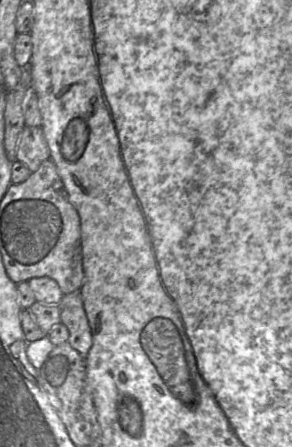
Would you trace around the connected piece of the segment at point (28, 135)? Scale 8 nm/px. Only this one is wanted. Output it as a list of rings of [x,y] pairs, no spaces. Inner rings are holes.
[[[25,125],[18,142],[16,160],[34,172],[49,158],[50,151],[42,128]]]

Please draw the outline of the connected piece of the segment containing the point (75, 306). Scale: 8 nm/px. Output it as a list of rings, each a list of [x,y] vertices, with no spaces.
[[[80,290],[63,295],[58,307],[61,322],[69,332],[68,343],[86,358],[92,346],[92,333]]]

